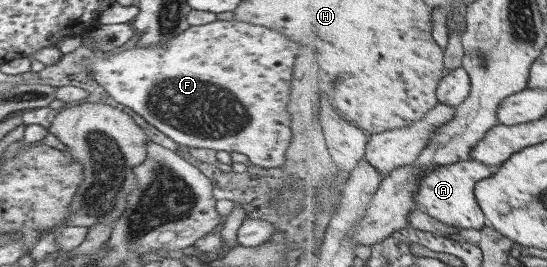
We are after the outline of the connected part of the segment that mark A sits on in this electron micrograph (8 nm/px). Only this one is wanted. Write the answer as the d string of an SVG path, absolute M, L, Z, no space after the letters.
M473 159L451 165L441 165L432 172L425 171L419 183L419 192L416 194L419 210L442 223L456 227L461 232L467 229L481 231L489 223L477 202L476 187L481 180L491 177L496 171L497 168Z

